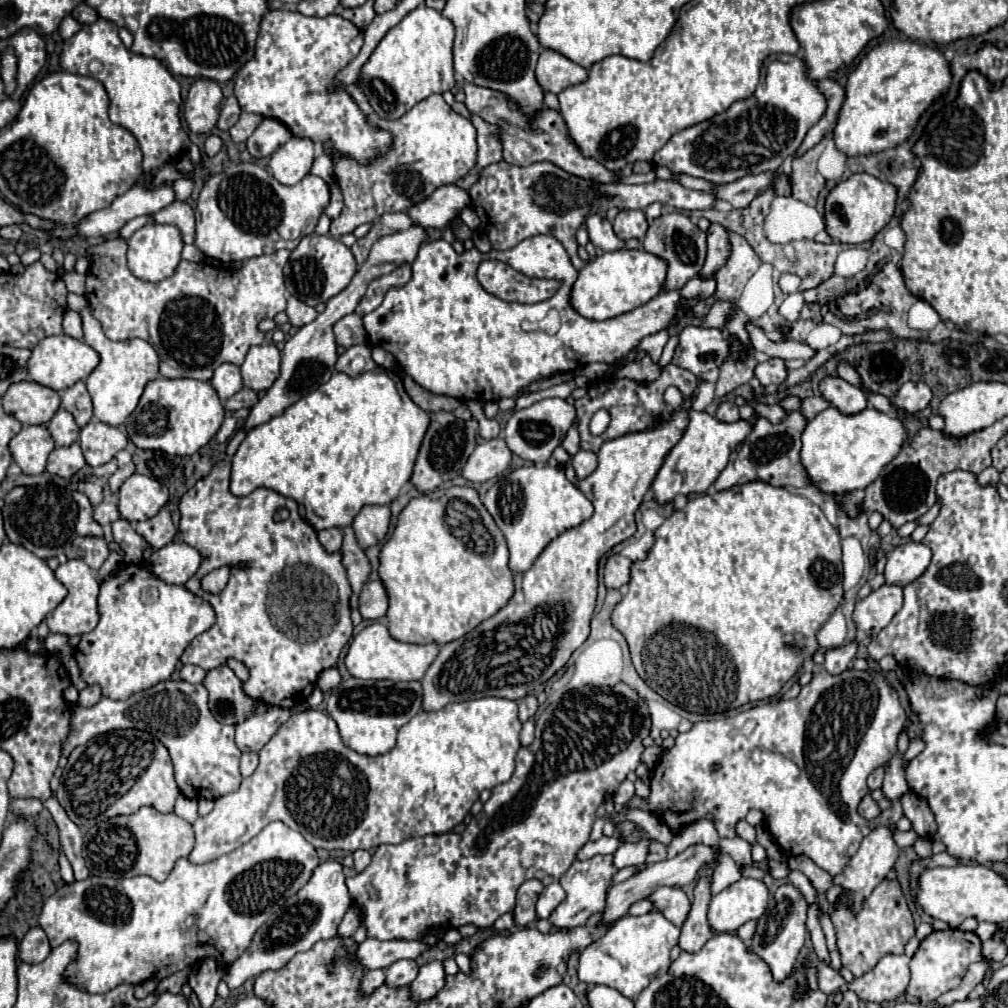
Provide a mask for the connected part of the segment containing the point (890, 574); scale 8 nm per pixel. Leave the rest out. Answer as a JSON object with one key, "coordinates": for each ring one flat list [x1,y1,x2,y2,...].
{"coordinates":[[906,542,896,546,888,554,884,578,886,584,900,584,906,586,914,582,930,564,932,552,922,542]]}

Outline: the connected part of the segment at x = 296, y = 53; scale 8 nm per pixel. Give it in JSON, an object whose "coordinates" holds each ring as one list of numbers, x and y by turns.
{"coordinates":[[270,10,262,18,254,58,246,66,242,66,242,70,236,76,234,94,242,110,262,114,266,118,276,118,282,124,286,124,294,136,308,138,314,144,332,142,336,156,348,156,354,158,358,164,368,166,376,158,380,158,380,154,392,150,394,136,392,132,374,126,368,120,368,116,360,110,360,106,354,102,354,98,346,94,344,88,336,88,336,76,342,72,344,66,348,66,350,60,358,56,360,48,362,30,358,30,350,20,344,20,336,14,324,18,308,18,290,10]]}

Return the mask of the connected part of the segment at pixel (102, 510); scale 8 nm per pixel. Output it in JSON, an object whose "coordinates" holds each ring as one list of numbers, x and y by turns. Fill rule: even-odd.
{"coordinates":[[102,502,94,508,94,520,102,526,102,528,108,528,114,520,120,518,120,512,116,508,114,502]]}

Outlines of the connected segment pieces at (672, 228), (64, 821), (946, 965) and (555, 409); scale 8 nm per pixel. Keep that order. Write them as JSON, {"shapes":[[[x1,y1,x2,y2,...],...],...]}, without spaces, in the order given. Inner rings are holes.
{"shapes":[[[672,212,662,214,660,218,652,220,644,238,644,250,656,254,668,262,668,276,664,290,678,290,682,288,694,274,698,274,706,260,706,232,702,232,696,224,690,222,688,216]],[[48,798,44,802,44,806,50,810,50,814,54,816,56,824,58,824,60,842,62,842,66,858,70,860,70,864,74,868,74,878,86,880,90,876,90,872,88,872,84,858,82,858,82,832,80,832,80,828,74,822,70,822,70,818,66,816,66,812,62,810,62,806,58,804,56,798]],[[954,928,934,930,920,942,920,948,912,956,912,962,910,962,912,980,908,984,906,994,912,998,918,998,920,1002,934,1002,944,992,954,990,960,984,966,972,966,966,978,958,982,958,980,938,974,932,962,932]],[[546,398,546,400,532,404,530,408,514,412,504,426,504,440,506,440,508,448,514,454,518,454,522,460,530,460,534,464,544,464,552,456,554,448,562,444,562,440,566,438,566,432,574,424,574,420,576,420,576,410,572,404,568,404,562,398]]]}

